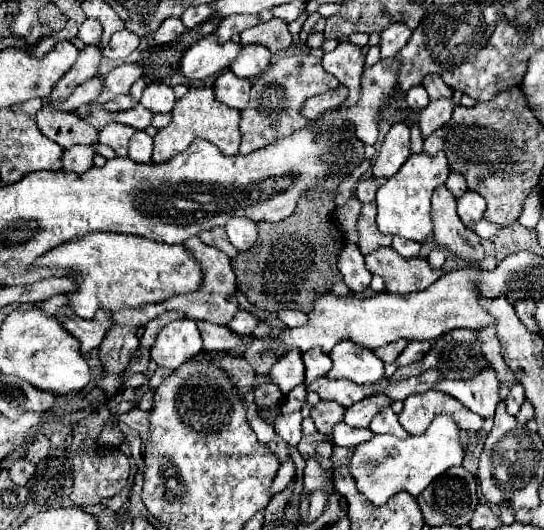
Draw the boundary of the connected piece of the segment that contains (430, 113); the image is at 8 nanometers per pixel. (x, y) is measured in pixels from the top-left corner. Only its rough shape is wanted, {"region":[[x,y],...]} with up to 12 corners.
{"region":[[454,98],[430,102],[420,112],[422,138],[446,124],[454,112]]}

